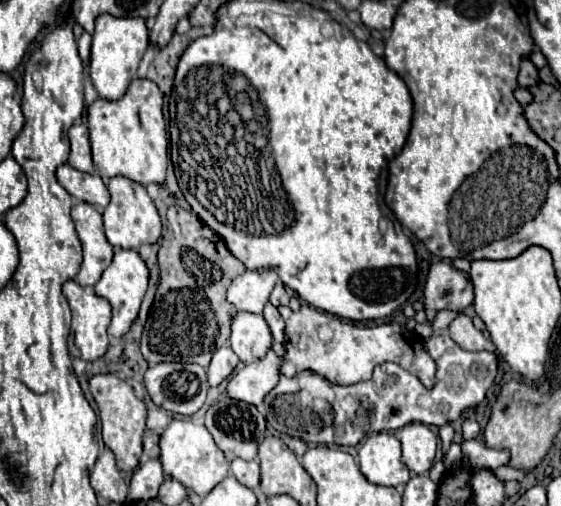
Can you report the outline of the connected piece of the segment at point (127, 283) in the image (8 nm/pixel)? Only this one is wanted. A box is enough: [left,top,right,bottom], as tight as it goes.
[96,249,148,337]

